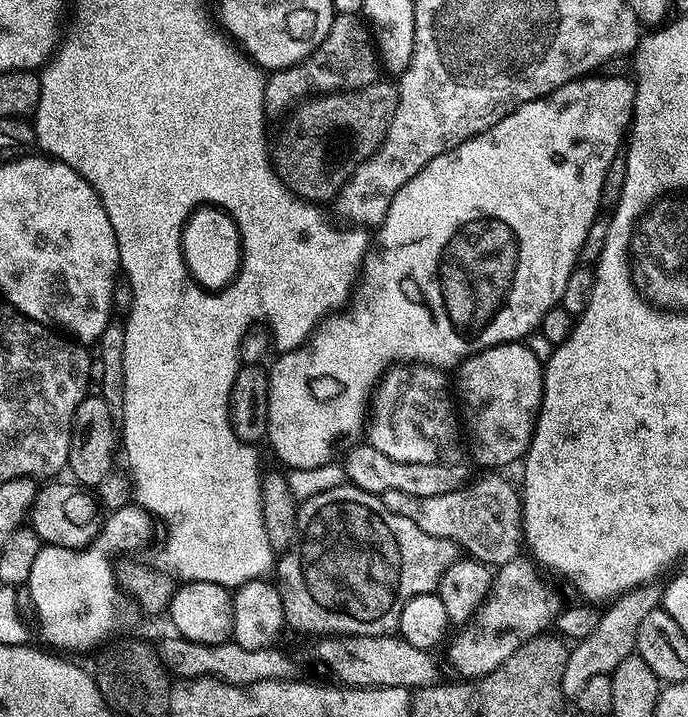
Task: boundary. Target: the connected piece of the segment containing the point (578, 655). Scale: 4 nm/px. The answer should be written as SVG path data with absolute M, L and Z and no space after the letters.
M645 586L624 593L607 605L608 608L599 613L597 626L586 638L575 641L571 645L566 670L562 670L562 690L565 697L575 698L578 690L595 678L598 674L610 674L622 662L622 658L633 655L636 651L638 626L646 619L646 614L661 603L662 592L659 587Z

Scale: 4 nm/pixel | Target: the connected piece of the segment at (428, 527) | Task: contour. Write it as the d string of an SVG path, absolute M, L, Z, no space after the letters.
M480 474L476 481L465 483L463 488L455 488L446 494L434 494L434 498L414 498L410 494L402 494L398 490L386 490L379 496L380 501L394 514L402 514L402 518L410 518L418 530L426 530L434 538L449 540L457 549L464 548L469 557L480 560L489 566L499 566L517 559L522 552L522 513L520 510L520 493L508 489L508 484L500 474Z

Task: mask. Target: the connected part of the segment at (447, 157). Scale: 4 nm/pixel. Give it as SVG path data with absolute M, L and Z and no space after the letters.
M589 74L580 77L578 80L572 80L569 84L563 84L558 90L551 92L547 98L543 100L531 100L522 106L518 106L518 110L514 110L508 116L502 117L498 123L492 128L487 128L482 134L471 136L466 142L462 142L458 146L454 146L454 150L450 150L446 154L438 154L438 158L434 158L434 162L430 162L418 174L414 174L414 178L410 178L410 182L406 182L406 186L402 186L402 190L398 190L398 194L394 194L394 202L390 202L390 210L386 214L384 223L378 229L380 235L380 245L373 247L368 255L364 257L364 266L362 275L358 281L358 289L354 298L354 303L351 305L352 313L349 316L345 314L338 314L326 320L319 330L312 333L307 341L300 345L300 347L290 350L289 352L281 352L275 358L276 361L270 364L270 371L268 374L268 435L266 437L267 443L272 443L272 448L276 451L276 456L282 463L288 464L289 469L294 468L310 468L318 467L323 464L333 463L334 456L332 451L336 448L336 443L339 440L344 440L347 436L361 435L362 427L364 424L364 417L366 414L366 407L370 402L370 395L374 387L379 381L380 377L386 372L389 366L397 362L415 362L417 364L430 364L441 370L448 370L448 367L459 365L461 360L468 359L473 356L475 352L481 352L487 348L493 348L499 344L510 344L513 342L523 341L525 338L532 335L533 332L539 329L540 324L543 322L544 315L552 308L560 304L560 299L563 296L563 290L566 289L567 279L570 278L573 271L578 268L578 261L580 259L580 251L586 242L586 234L590 234L590 226L601 215L600 210L600 195L602 194L602 182L606 182L606 170L610 170L610 162L614 162L616 156L621 155L622 145L626 140L626 129L632 123L632 107L636 101L636 86L631 79L628 80L624 76L600 76L604 74Z

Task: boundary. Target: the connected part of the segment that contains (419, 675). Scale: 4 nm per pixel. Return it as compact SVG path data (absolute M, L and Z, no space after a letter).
M399 635L325 636L317 639L316 656L337 676L341 685L350 688L427 688L437 683L436 666L431 651L410 646Z

